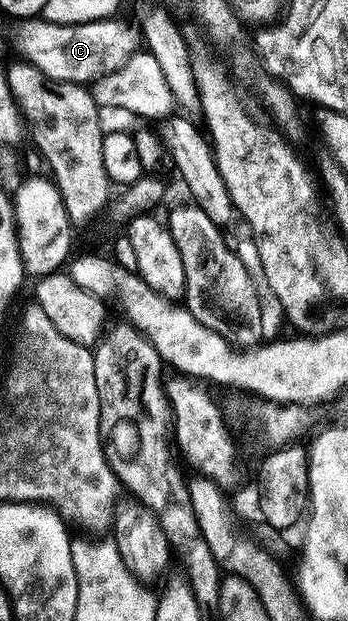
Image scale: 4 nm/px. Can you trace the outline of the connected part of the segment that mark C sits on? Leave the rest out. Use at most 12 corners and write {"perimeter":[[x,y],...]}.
{"perimeter":[[111,17],[18,25],[22,59],[53,80],[93,84],[139,50]]}

